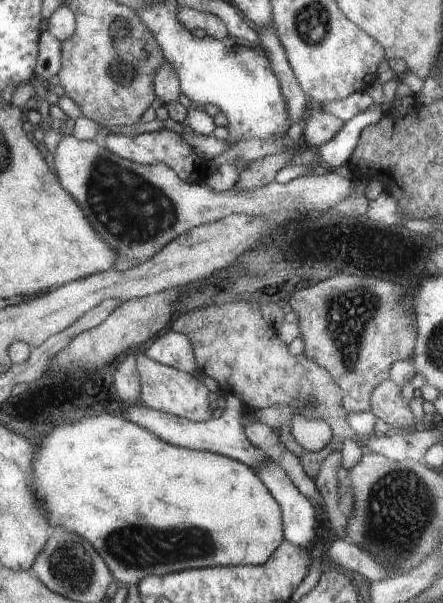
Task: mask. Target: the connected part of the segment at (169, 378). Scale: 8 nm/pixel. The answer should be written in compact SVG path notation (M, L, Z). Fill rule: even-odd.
M137 353L136 367L141 383L140 404L196 423L211 420L216 416L209 405L209 389L197 377L157 362L142 353Z

